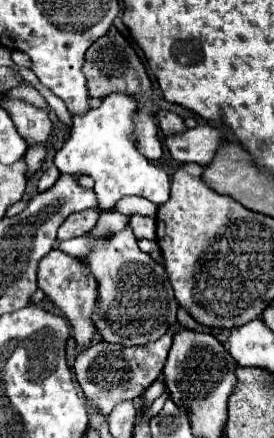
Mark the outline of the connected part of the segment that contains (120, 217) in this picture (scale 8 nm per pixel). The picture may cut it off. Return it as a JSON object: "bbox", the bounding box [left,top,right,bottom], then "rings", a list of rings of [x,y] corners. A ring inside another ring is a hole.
{"bbox":[92,210,128,236],"rings":[[[108,210],[108,212],[102,212],[102,214],[100,214],[100,224],[92,230],[92,234],[96,234],[96,236],[106,236],[106,234],[110,234],[110,232],[120,230],[124,224],[128,224],[128,216],[116,212],[116,210]]]}

